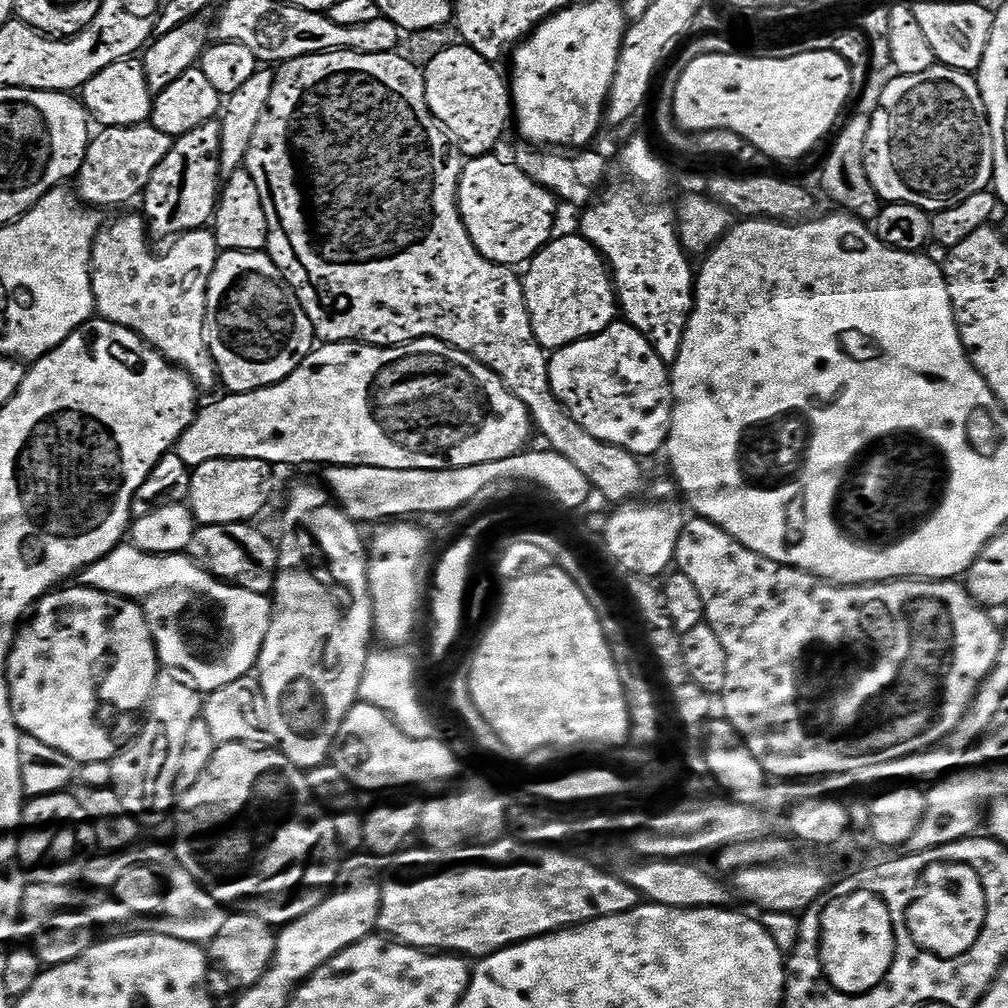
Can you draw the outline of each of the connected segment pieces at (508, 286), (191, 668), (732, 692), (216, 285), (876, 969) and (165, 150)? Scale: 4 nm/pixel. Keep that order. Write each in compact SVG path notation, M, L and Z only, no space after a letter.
M329 50L327 52L309 52L308 55L302 57L294 57L292 60L281 63L279 65L280 73L277 71L274 76L274 83L270 90L270 98L268 99L267 105L264 112L260 116L258 126L254 130L254 134L250 138L250 146L248 147L248 155L246 157L246 171L254 178L254 182L258 186L258 194L262 198L262 206L264 207L264 213L268 219L269 229L281 232L282 235L288 239L288 244L292 247L292 252L296 255L296 260L300 263L300 268L305 272L306 275L312 279L312 284L316 287L316 292L320 295L320 300L329 308L332 313L325 318L324 321L319 321L318 328L322 333L323 339L328 342L359 342L361 344L370 344L376 347L391 347L393 344L402 344L408 339L415 339L417 337L418 328L423 331L430 331L431 335L435 336L439 340L444 340L447 344L454 345L456 348L460 348L463 352L471 354L475 359L479 360L480 363L485 364L488 368L492 369L497 376L501 377L505 385L508 384L512 387L512 392L521 400L522 403L528 407L528 412L532 415L534 423L540 427L540 432L549 440L547 442L550 448L555 452L560 452L566 458L570 460L572 464L575 464L585 476L591 480L591 487L598 490L601 488L610 499L616 500L615 502L628 502L633 498L641 495L640 487L644 484L644 472L640 469L641 461L635 456L634 453L628 452L625 448L618 448L613 444L603 444L598 438L594 438L590 434L586 434L582 430L582 426L578 426L578 422L574 422L571 416L564 411L564 406L561 404L560 399L555 396L552 392L552 383L548 380L548 356L546 355L545 349L540 347L540 343L536 340L536 336L532 333L532 323L530 318L524 320L524 312L528 309L526 302L524 301L524 285L519 275L515 276L511 267L503 264L492 264L490 261L483 256L483 254L476 249L476 243L472 240L466 226L464 225L464 219L460 216L460 207L457 202L457 192L460 186L461 174L464 172L464 165L466 163L465 156L463 157L462 151L452 140L445 129L440 132L436 132L436 125L432 124L432 120L428 120L428 116L424 116L424 106L427 104L426 100L420 100L420 96L426 97L426 90L424 89L424 74L423 71L417 65L413 64L408 59L407 55L401 54L399 51L395 52L366 52L363 50Z
M124 542L106 554L106 558L85 568L79 573L78 580L85 588L113 592L115 596L135 600L143 608L144 615L148 617L148 625L152 627L152 639L156 642L159 663L163 667L165 664L168 670L181 668L185 672L183 675L201 693L207 694L222 686L230 686L230 682L238 682L238 678L249 675L260 660L262 642L266 642L272 621L273 601L268 596L259 596L235 584L226 584L216 579L187 554L155 556L138 550L131 542Z
M692 518L687 521L678 538L675 567L684 572L694 584L694 590L702 598L704 618L718 634L722 650L726 650L726 682L723 719L732 725L732 731L745 748L754 754L756 763L769 777L819 778L843 772L862 770L862 766L874 766L874 762L894 762L894 758L925 752L928 748L943 745L972 705L980 683L992 673L998 662L1002 637L992 621L993 613L979 604L968 593L959 579L954 580L884 580L881 584L832 584L819 580L814 574L797 568L785 568L765 556L759 556L741 544L729 532L724 532L714 522Z
M224 250L217 255L214 274L210 278L208 287L208 311L215 314L216 324L220 332L229 340L229 344L218 352L218 368L228 376L241 376L245 385L256 386L261 382L274 384L278 380L285 380L299 364L312 352L314 341L318 336L314 327L314 320L304 313L298 297L292 293L290 285L284 281L280 268L268 257L267 251L262 252L234 252Z
M852 892L849 896L838 896L829 901L820 916L820 965L832 987L847 996L861 996L874 990L874 986L878 986L886 978L894 962L898 925L892 921L888 904L869 892Z
M150 122L142 124L125 124L123 128L104 128L100 133L91 137L88 145L88 152L84 156L84 165L80 167L74 184L80 187L80 196L88 204L93 204L96 208L112 208L115 204L128 204L132 199L139 197L143 193L145 185L148 184L150 174L170 154L173 137L166 135L162 130L158 130Z

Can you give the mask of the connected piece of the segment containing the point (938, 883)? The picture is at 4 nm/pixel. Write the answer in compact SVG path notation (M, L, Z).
M932 864L924 871L922 883L908 906L906 926L922 950L943 960L956 960L978 942L987 905L982 882L969 864Z

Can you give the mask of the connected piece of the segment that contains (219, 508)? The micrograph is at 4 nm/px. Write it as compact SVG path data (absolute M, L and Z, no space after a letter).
M238 458L237 460L211 460L192 469L190 494L186 501L197 525L247 524L268 504L272 492L273 465L264 460Z

